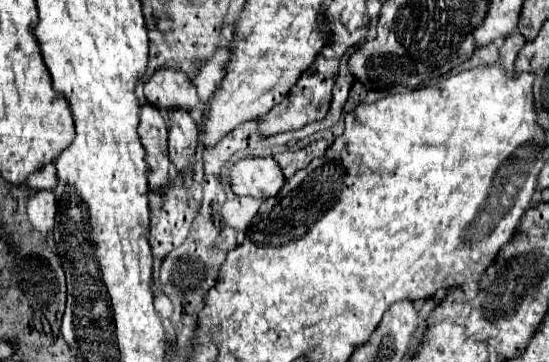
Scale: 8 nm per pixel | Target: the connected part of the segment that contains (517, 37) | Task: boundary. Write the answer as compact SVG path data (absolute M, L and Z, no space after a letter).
M513 33L513 35L509 35L509 37L505 39L505 43L501 45L501 49L499 49L499 53L501 53L499 63L505 65L507 71L513 71L515 57L517 57L517 53L519 53L519 49L521 49L523 45L525 45L525 37L523 37L521 33Z

